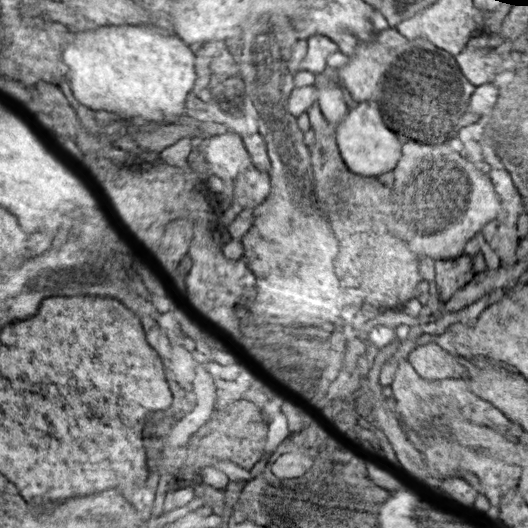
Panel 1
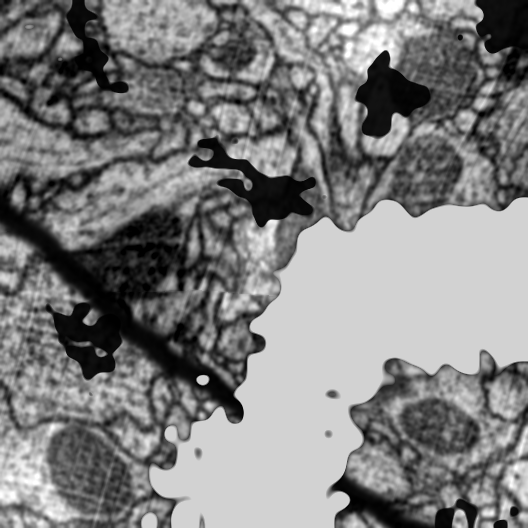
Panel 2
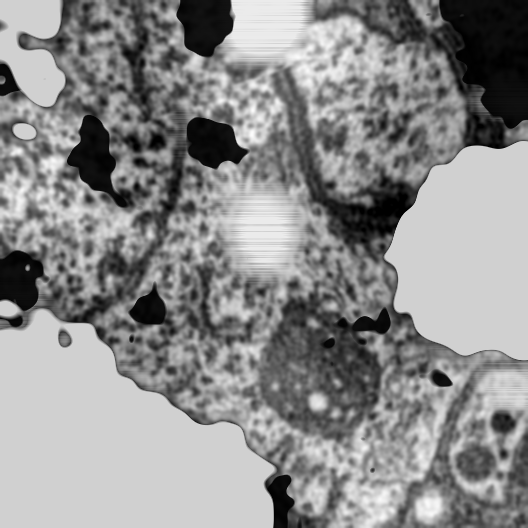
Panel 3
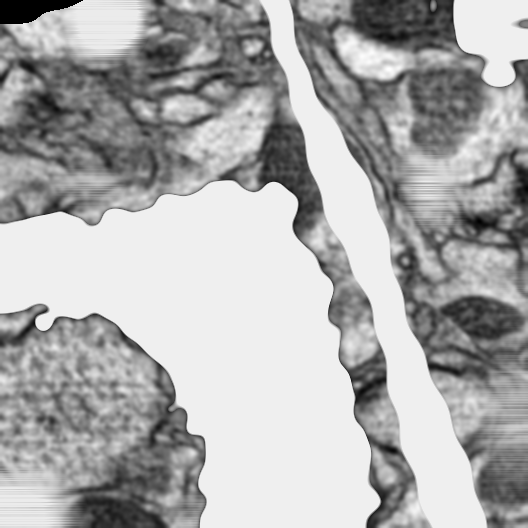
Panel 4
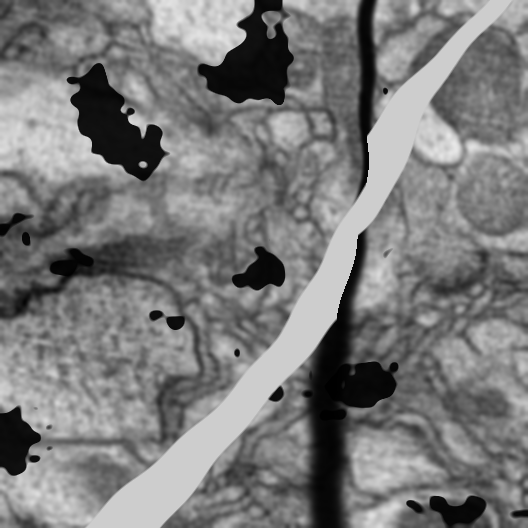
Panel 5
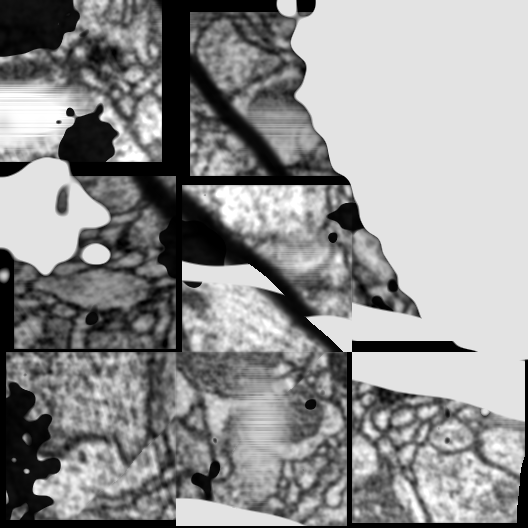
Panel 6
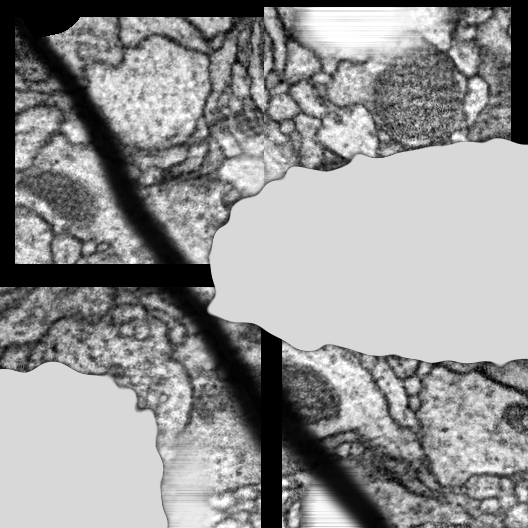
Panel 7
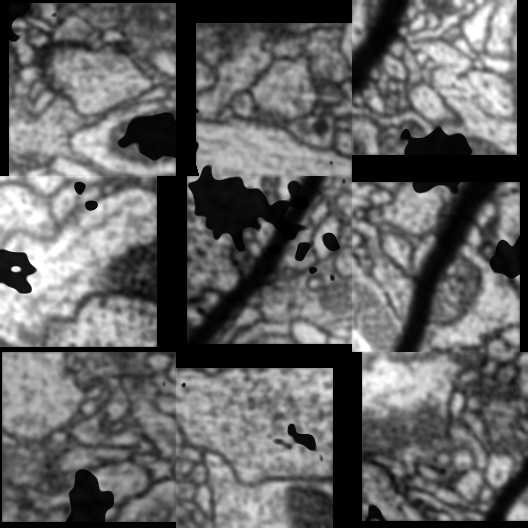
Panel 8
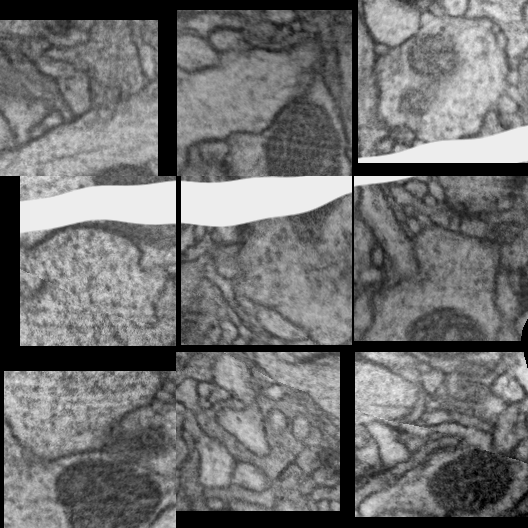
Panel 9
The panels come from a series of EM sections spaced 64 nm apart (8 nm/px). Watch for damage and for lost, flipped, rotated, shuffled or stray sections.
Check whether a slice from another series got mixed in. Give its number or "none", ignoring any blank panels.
3

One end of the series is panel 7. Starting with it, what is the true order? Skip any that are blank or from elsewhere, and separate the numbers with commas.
7, 6, 1, 5, 8, 2, 4, 9

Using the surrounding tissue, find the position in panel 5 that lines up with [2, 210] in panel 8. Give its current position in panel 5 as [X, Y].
[5, 201]

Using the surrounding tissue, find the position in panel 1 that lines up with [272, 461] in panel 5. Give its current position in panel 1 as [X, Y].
[213, 459]

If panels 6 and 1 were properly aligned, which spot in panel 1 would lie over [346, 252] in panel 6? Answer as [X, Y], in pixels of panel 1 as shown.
[192, 137]

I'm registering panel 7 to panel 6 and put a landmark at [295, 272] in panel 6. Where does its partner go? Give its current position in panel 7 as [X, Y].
[146, 168]

